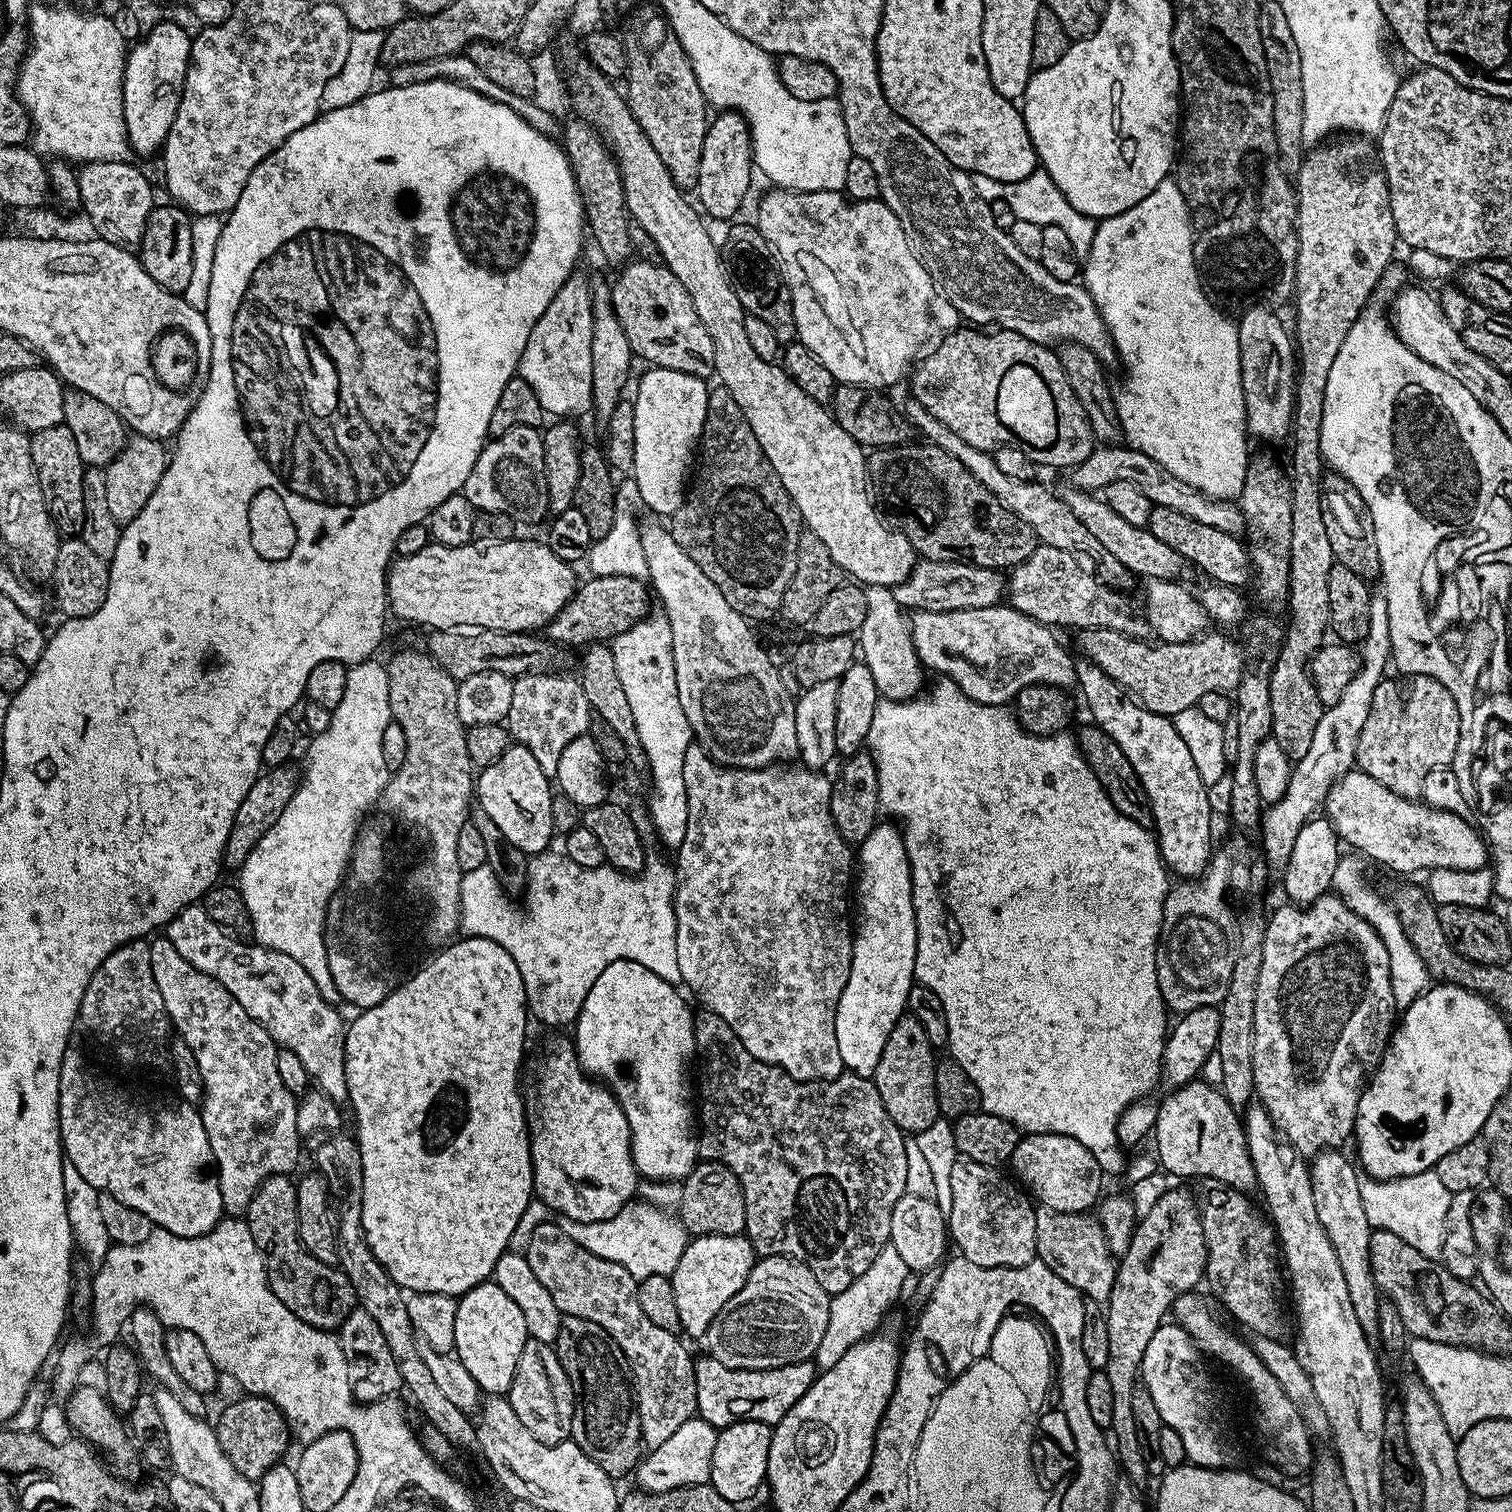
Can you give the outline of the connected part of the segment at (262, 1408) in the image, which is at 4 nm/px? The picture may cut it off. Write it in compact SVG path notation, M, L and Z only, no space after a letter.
M241 1395L241 1400L228 1404L214 1420L218 1446L222 1446L222 1454L230 1458L234 1470L242 1474L242 1478L258 1482L276 1464L285 1459L284 1451L288 1448L290 1433L284 1415L264 1396Z

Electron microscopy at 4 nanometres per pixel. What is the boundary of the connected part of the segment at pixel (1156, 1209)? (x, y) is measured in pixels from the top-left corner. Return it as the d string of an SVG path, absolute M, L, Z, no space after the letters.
M1172 1188L1164 1192L1148 1208L1148 1213L1139 1217L1136 1232L1123 1256L1119 1257L1114 1286L1110 1298L1106 1301L1106 1331L1110 1333L1110 1358L1103 1371L1110 1378L1110 1387L1114 1394L1114 1418L1110 1429L1114 1441L1114 1455L1118 1468L1131 1484L1143 1486L1150 1480L1146 1458L1142 1454L1142 1442L1138 1442L1138 1430L1134 1426L1133 1395L1140 1380L1142 1358L1146 1358L1146 1346L1154 1338L1154 1330L1165 1323L1164 1316L1173 1311L1179 1296L1189 1295L1205 1279L1204 1271L1208 1265L1208 1247L1202 1230L1202 1218L1197 1197L1191 1196L1184 1188Z

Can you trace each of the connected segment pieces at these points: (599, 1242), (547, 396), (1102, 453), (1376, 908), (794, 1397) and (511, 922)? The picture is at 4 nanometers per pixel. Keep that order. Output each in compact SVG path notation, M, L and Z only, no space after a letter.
M629 1202L614 1218L586 1222L582 1232L582 1243L590 1254L598 1254L606 1262L618 1262L618 1266L630 1270L637 1282L651 1276L671 1277L690 1239L682 1222L671 1211L643 1202Z
M573 271L562 282L558 294L546 306L546 314L534 322L530 338L526 338L526 350L518 374L538 394L545 413L552 418L570 418L578 412L588 412L592 407L592 363L590 342L594 342L594 318L592 317L592 284L580 273Z
M1122 444L1099 445L1083 460L1082 463L1071 469L1071 485L1089 492L1101 491L1106 485L1114 481L1131 482L1138 486L1154 506L1169 506L1192 518L1196 522L1205 523L1206 526L1214 526L1223 533L1239 535L1244 529L1244 514L1240 510L1237 501L1225 499L1212 500L1204 496L1201 491L1186 484L1184 479L1174 478L1164 467L1159 466L1154 458L1142 454L1136 448L1129 448Z
M1341 855L1340 861L1335 867L1331 891L1339 896L1342 902L1346 902L1346 906L1350 906L1350 910L1354 910L1354 914L1358 914L1366 922L1370 922L1370 926L1374 926L1378 938L1382 938L1382 946L1386 946L1386 954L1390 954L1390 986L1394 990L1394 1002L1397 1009L1403 1010L1409 1008L1426 991L1430 984L1430 977L1422 958L1418 956L1418 950L1414 950L1410 938L1406 936L1406 930L1398 918L1395 907L1389 901L1387 904L1372 889L1371 882L1364 877L1363 863L1365 864L1365 861L1359 855Z
M707 1354L697 1355L694 1360L696 1410L699 1419L710 1422L710 1426L717 1430L743 1420L775 1426L784 1417L786 1410L790 1410L790 1406L794 1406L794 1402L798 1402L806 1390L810 1390L817 1375L818 1369L812 1360L758 1370L722 1366L718 1358Z
M552 851L537 852L528 861L528 882L525 884L522 893L524 912L519 912L508 901L511 900L509 893L505 892L498 882L494 870L490 870L487 866L465 872L462 878L462 886L460 887L459 931L464 936L477 936L478 938L486 938L490 942L498 942L498 946L502 946L502 950L506 950L506 954L510 954L510 958L514 958L514 966L518 966L518 974L522 974L529 1013L535 1019L537 1016L544 1024L571 1025L575 1021L576 1015L582 1010L582 1002L586 1002L586 994L590 994L590 986L594 986L594 982L598 982L598 974L602 974L602 970L606 970L606 966L610 966L610 962L618 962L619 960L638 962L642 966L646 966L646 970L654 970L654 974L658 974L658 978L662 978L671 984L679 985L681 979L680 971L678 970L678 946L676 945L676 873L673 865L669 861L667 864L664 860L649 859L641 867L638 874L633 874L619 872L618 869L607 862L597 868L578 866L578 862L570 862L568 856L561 854L559 851L556 851L557 853Z

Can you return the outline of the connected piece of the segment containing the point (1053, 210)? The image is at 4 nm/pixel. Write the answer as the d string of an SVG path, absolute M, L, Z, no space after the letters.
M1037 168L1026 178L1014 183L1004 183L998 179L973 175L972 185L981 200L1006 200L1010 202L1015 220L1033 222L1034 225L1040 227L1050 224L1061 226L1062 230L1065 230L1066 234L1069 235L1077 257L1087 256L1089 248L1093 244L1098 222L1092 216L1084 215L1081 211L1074 209L1074 206L1070 205L1066 196L1062 194L1058 186L1054 185L1053 179L1043 168Z

